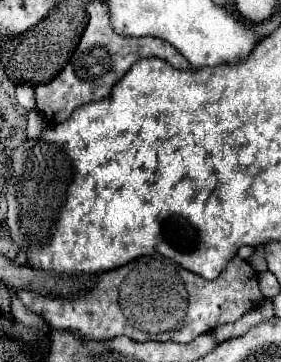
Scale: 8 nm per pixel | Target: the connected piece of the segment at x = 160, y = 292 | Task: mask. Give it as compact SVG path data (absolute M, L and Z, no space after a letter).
M163 255L139 257L135 263L97 275L93 295L79 295L77 301L51 299L37 293L17 293L17 297L51 327L75 329L93 341L127 335L133 341L175 343L189 343L197 335L209 333L215 325L237 321L265 301L263 293L259 301L255 269L241 257L235 257L217 279L207 281Z

